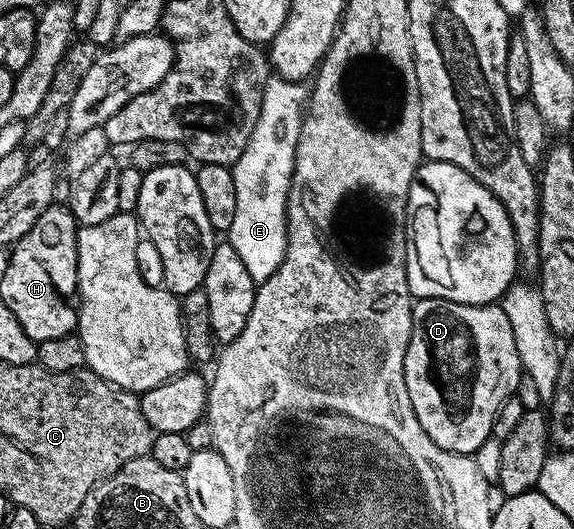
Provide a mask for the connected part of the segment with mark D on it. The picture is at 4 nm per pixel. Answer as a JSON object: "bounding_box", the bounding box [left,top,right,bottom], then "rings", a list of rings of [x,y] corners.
{"bounding_box":[405,299,522,457],"rings":[[[414,299],[411,338],[405,355],[405,385],[415,418],[419,418],[419,426],[423,426],[427,438],[431,438],[435,446],[459,456],[472,457],[492,437],[495,418],[503,402],[516,393],[522,373],[511,324],[501,306]]]}

